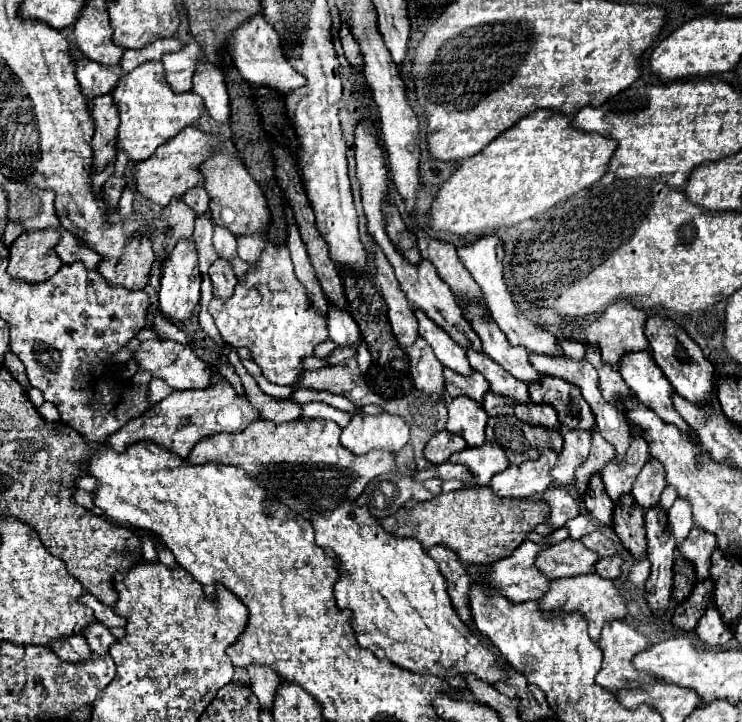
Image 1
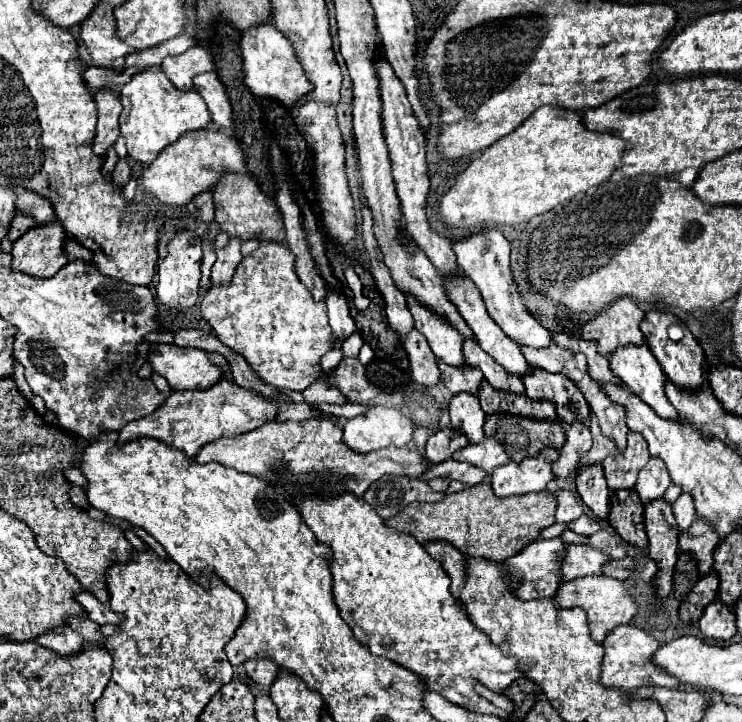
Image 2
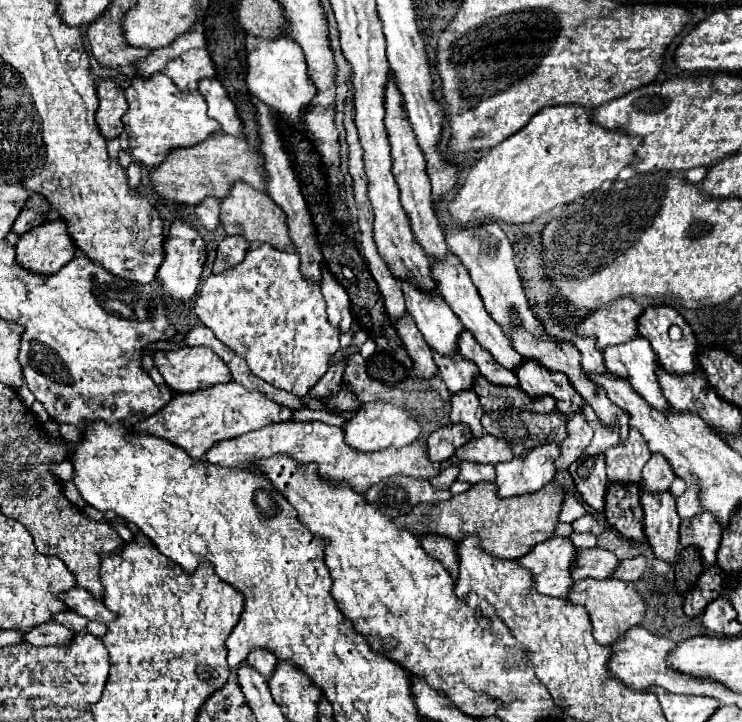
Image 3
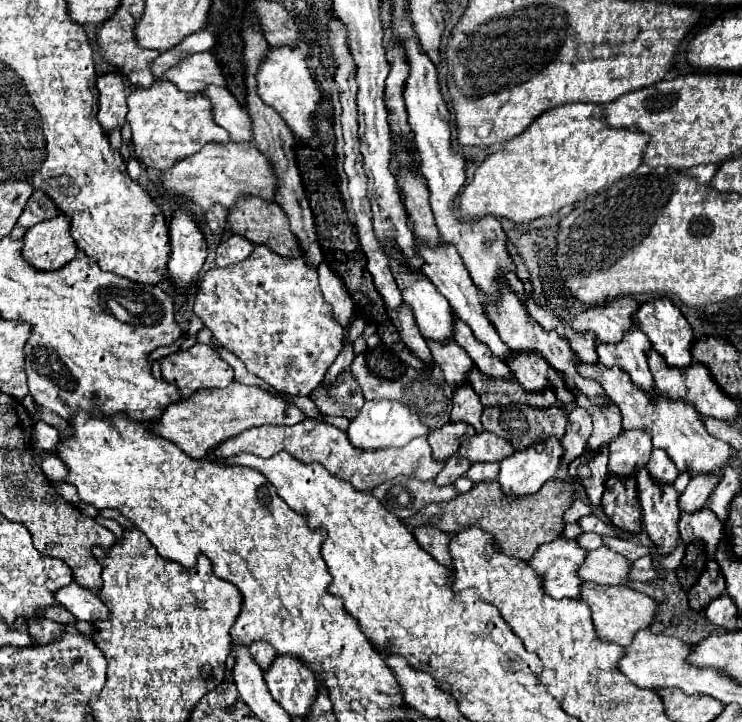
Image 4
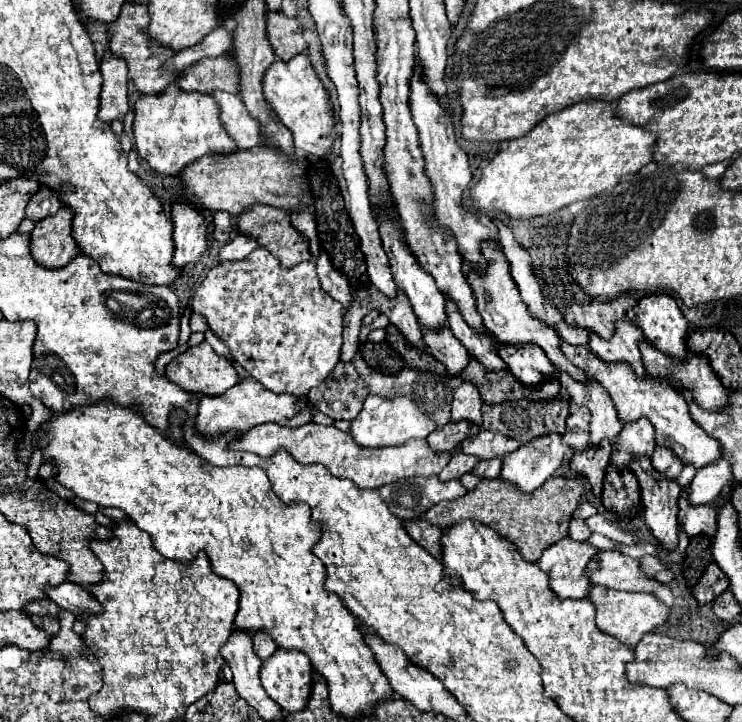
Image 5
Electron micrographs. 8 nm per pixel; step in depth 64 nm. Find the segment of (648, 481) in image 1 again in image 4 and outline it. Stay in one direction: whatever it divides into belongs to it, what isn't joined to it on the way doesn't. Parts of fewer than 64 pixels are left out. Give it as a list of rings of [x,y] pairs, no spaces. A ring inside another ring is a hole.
[[[654,450],[646,468],[650,470],[652,478],[658,480],[658,482],[664,482],[664,484],[672,484],[676,478],[678,478],[678,468],[674,466],[672,458],[664,452],[664,450]]]

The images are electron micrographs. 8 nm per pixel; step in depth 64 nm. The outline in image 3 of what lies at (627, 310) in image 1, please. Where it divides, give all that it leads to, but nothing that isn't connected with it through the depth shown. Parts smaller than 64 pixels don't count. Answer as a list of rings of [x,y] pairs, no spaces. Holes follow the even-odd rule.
[[[620,298],[612,306],[590,312],[576,328],[580,336],[596,336],[598,348],[624,344],[638,336],[638,316],[644,312],[632,298]]]

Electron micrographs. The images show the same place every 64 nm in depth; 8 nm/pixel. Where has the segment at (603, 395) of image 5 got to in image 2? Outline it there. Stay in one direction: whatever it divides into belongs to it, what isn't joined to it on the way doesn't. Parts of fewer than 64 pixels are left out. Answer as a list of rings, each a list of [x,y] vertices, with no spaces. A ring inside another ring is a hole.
[[[590,416],[590,422],[588,422],[588,424],[590,424],[590,430],[592,430],[594,444],[592,444],[592,448],[586,452],[586,456],[580,460],[580,466],[600,464],[608,454],[614,454],[614,452],[616,452],[616,442],[614,442],[614,438],[602,436],[596,416]]]

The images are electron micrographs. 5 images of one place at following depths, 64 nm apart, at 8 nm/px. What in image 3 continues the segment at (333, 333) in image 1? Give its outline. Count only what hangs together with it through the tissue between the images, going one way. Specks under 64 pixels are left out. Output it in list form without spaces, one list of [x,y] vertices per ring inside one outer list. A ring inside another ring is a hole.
[[[324,268],[320,288],[324,294],[326,308],[328,308],[330,324],[340,328],[340,332],[348,332],[354,318],[352,318],[352,310],[350,310],[350,298],[346,294],[344,286],[340,286],[340,282],[336,282],[336,278]]]

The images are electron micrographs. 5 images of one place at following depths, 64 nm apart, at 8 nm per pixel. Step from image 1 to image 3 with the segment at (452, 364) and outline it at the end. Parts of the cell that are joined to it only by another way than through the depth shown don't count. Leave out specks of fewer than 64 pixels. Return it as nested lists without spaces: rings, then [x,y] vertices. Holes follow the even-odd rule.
[[[402,280],[402,292],[406,298],[406,310],[414,318],[428,346],[440,354],[454,354],[456,336],[464,326],[444,298],[436,292],[424,292],[408,280]]]

